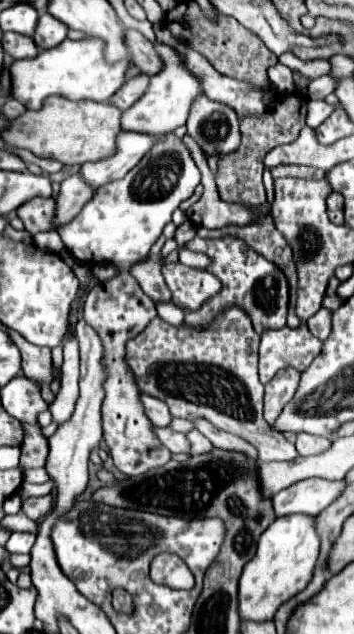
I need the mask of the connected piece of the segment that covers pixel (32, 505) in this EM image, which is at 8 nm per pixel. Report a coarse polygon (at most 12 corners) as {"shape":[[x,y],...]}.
{"shape":[[52,494],[26,498],[22,512],[40,520],[52,510]]}

